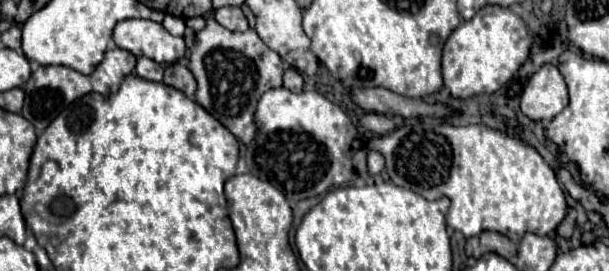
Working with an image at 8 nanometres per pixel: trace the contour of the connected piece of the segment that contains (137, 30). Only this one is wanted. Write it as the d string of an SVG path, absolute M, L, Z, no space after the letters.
M127 19L117 23L113 41L119 49L131 51L135 57L145 55L165 65L171 65L185 55L183 37L171 35L161 23L151 19Z

